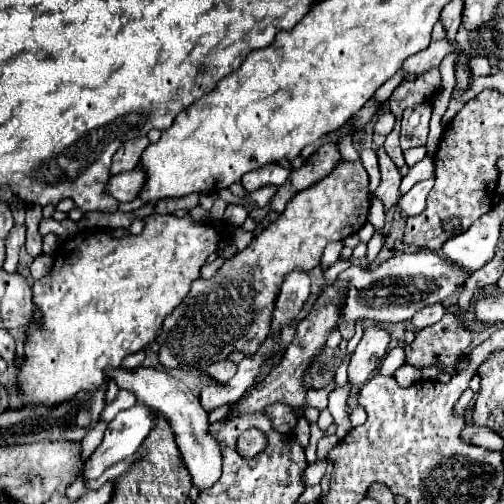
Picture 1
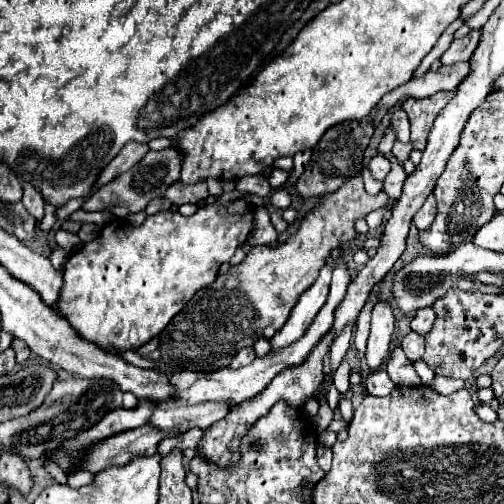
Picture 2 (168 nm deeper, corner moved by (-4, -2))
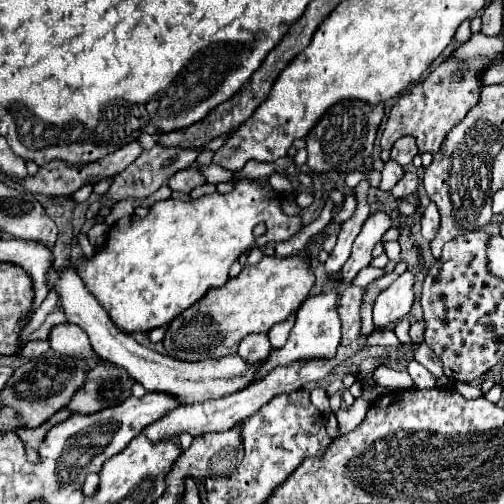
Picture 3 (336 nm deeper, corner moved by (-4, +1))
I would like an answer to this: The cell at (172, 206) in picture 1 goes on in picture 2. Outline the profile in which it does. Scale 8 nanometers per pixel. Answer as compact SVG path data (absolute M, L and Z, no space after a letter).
M174 182L164 198L168 198L174 206L180 206L180 204L198 204L200 200L206 200L208 198L208 188L204 182L200 182L200 186L184 186L182 182Z

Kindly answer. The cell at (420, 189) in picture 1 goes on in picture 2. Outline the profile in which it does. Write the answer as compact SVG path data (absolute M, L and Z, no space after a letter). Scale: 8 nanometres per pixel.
M430 194L422 204L422 208L414 214L414 226L418 230L426 230L434 222L434 216L436 216L436 202L434 202L434 194Z

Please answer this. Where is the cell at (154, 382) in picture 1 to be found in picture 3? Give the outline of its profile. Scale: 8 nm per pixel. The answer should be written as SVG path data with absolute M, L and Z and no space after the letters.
M64 323L64 325L52 327L48 341L52 345L52 351L56 351L58 355L84 357L84 359L96 357L96 353L90 347L88 335L80 327L72 325L72 323Z

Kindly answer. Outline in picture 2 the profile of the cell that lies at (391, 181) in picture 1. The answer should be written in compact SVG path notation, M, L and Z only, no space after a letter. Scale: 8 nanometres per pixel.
M394 162L392 164L392 170L384 178L384 192L390 194L390 196L394 196L394 198L398 198L400 192L402 192L404 180L406 180L406 172L404 172L402 164L400 162Z

